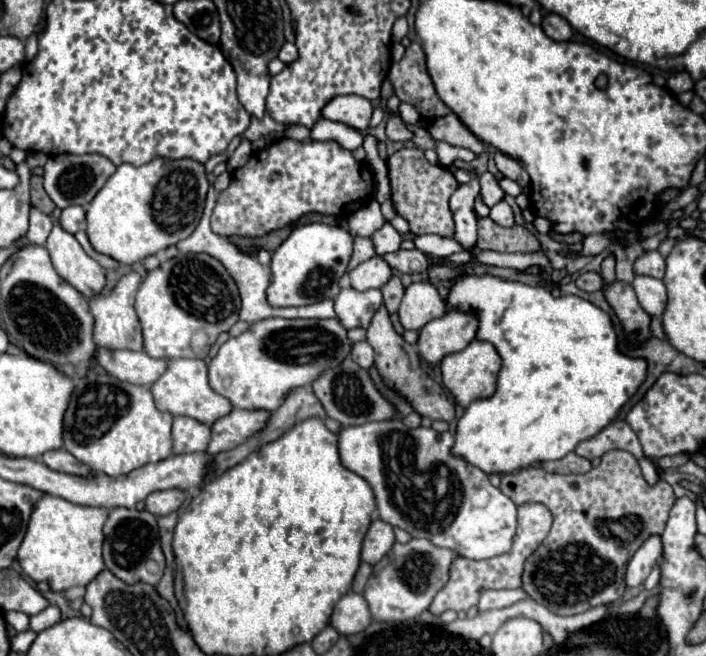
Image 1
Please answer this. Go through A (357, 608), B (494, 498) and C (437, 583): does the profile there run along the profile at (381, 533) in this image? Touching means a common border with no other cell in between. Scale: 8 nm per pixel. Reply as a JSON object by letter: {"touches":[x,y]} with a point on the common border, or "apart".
{"A":"apart","B":{"touches":[385,521]},"C":{"touches":[384,554]}}

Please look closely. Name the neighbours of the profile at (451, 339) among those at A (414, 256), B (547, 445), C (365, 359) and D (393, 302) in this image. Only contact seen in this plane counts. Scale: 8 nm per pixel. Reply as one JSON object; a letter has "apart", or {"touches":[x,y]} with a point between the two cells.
{"A":"apart","B":{"touches":[476,315]},"C":"apart","D":"apart"}

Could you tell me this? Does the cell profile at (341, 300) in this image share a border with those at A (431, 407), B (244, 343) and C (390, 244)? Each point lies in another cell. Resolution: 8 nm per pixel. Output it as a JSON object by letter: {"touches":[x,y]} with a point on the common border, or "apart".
{"A":{"touches":[373,315]},"B":{"touches":[341,323]},"C":"apart"}

